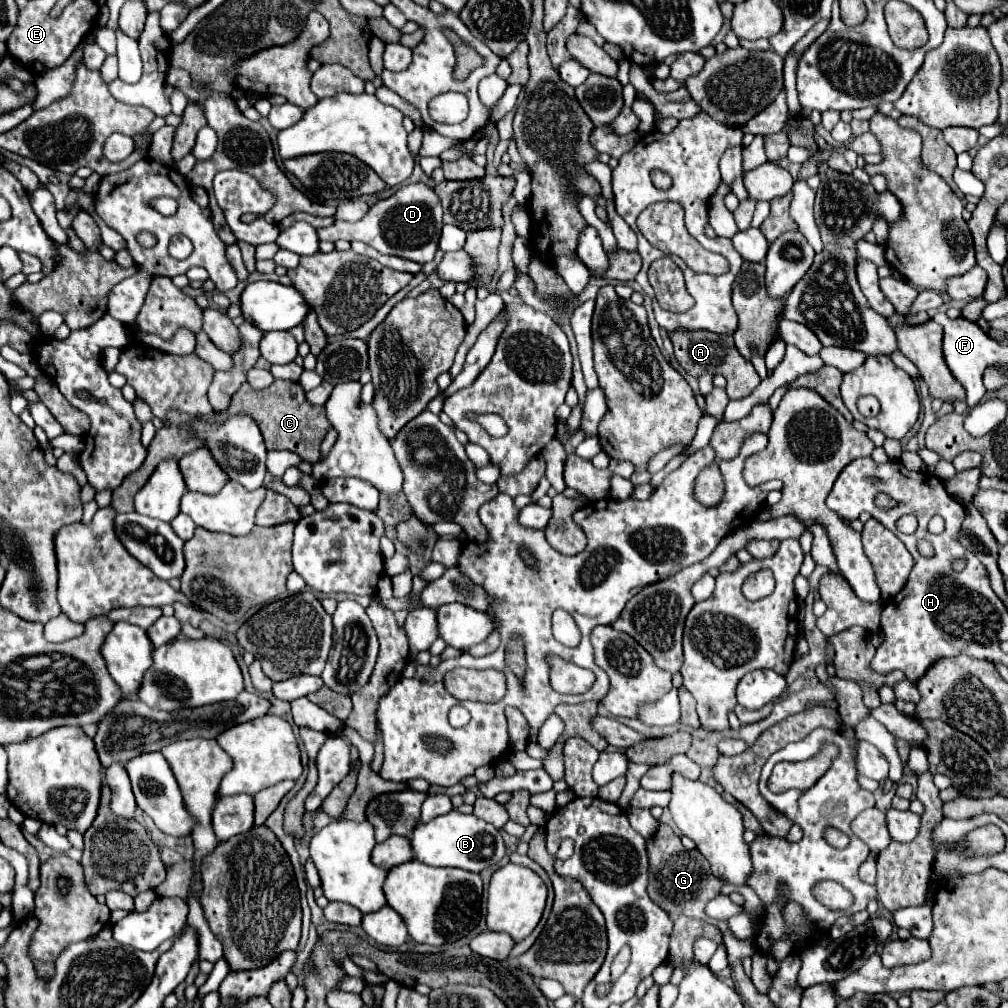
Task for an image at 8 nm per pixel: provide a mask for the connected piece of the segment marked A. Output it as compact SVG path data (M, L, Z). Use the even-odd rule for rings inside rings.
M674 330L670 332L670 340L674 346L674 356L680 362L680 366L694 378L702 374L722 374L728 380L726 392L730 398L744 398L748 396L758 384L760 376L754 370L752 362L748 362L734 344L734 338L730 334L716 334L710 330Z

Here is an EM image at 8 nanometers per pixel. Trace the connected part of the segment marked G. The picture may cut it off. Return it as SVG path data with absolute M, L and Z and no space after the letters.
M658 824L656 832L646 840L646 848L650 862L648 896L652 898L652 902L666 910L672 918L684 914L688 918L700 918L712 924L712 920L704 912L704 906L722 892L724 882L712 874L710 862L702 856L702 852L698 848L686 850L668 824Z

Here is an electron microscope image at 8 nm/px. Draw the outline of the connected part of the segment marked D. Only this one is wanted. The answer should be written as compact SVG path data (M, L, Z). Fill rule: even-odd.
M424 182L406 184L394 196L376 202L368 214L358 222L334 222L328 228L318 228L316 234L320 240L336 242L336 240L362 240L374 246L382 254L402 256L420 264L426 264L434 258L438 250L442 230L442 206L436 192Z

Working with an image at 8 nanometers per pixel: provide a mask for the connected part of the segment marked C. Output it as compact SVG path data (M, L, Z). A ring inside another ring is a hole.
M274 380L268 388L262 390L254 390L248 382L244 382L238 388L232 408L228 412L250 414L260 426L268 450L292 450L298 452L310 464L318 462L320 442L326 436L326 432L332 428L332 424L324 414L324 406L310 404L304 396L302 386L292 380Z

